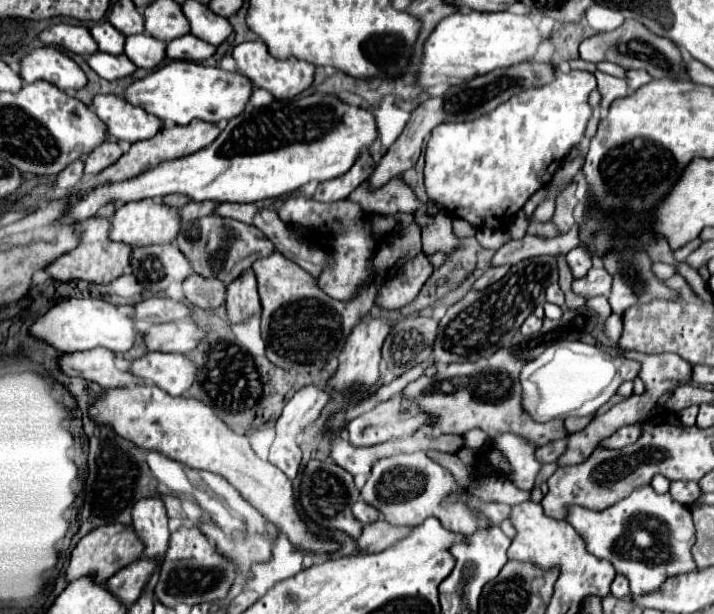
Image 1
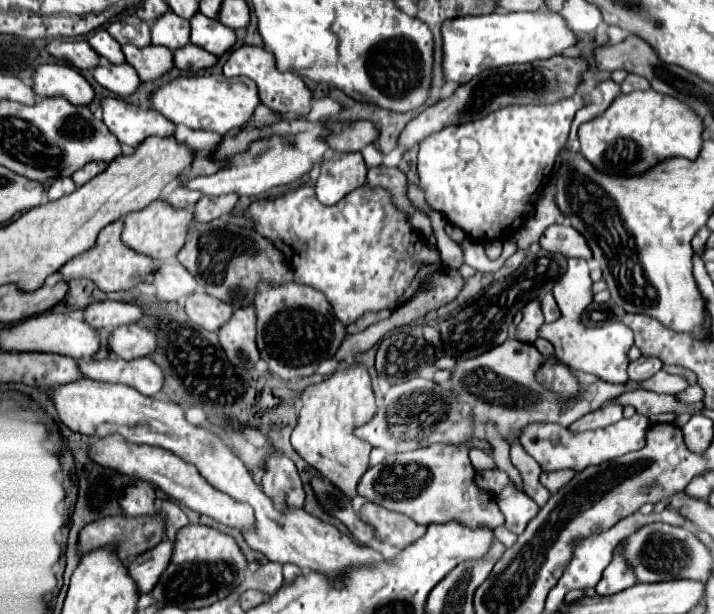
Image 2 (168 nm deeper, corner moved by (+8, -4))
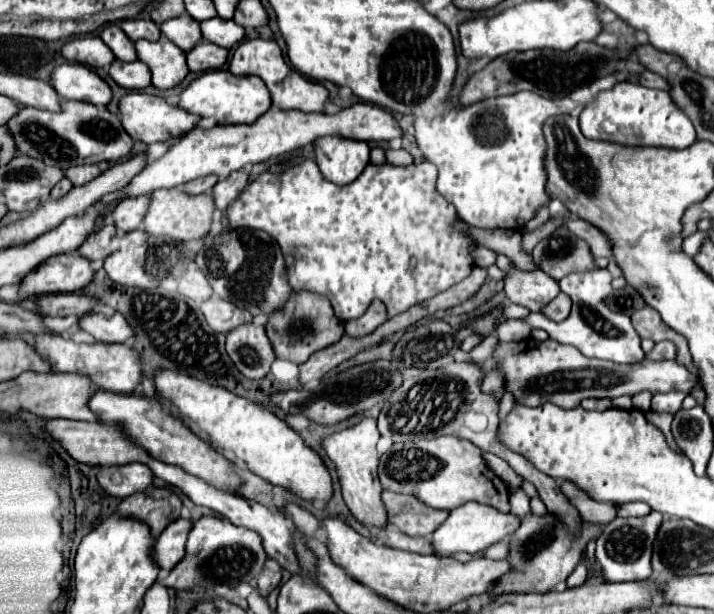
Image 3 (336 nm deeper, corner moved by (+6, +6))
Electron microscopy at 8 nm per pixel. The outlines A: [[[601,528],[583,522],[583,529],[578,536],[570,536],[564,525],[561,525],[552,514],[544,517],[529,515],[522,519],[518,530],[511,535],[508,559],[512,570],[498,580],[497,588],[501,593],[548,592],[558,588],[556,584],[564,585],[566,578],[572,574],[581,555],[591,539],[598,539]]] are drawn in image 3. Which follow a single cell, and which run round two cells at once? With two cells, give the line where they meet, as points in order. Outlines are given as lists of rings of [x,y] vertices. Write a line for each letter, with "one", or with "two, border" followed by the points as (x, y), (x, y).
A: one

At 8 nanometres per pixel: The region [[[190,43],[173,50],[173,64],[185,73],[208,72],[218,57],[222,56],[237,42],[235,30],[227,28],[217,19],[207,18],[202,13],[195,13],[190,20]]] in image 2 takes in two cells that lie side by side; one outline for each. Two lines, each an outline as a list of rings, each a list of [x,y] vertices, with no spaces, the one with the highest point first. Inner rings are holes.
[[[200,12],[191,16],[190,27],[190,43],[204,48],[216,57],[222,56],[237,42],[235,30]]]
[[[191,43],[173,50],[174,66],[185,73],[208,72],[209,68],[214,66],[217,60],[218,57],[211,54],[211,52]]]

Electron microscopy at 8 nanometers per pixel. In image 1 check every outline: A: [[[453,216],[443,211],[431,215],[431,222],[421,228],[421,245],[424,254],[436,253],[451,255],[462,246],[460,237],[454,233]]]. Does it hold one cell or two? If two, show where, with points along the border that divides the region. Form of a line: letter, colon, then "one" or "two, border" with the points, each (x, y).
A: one

